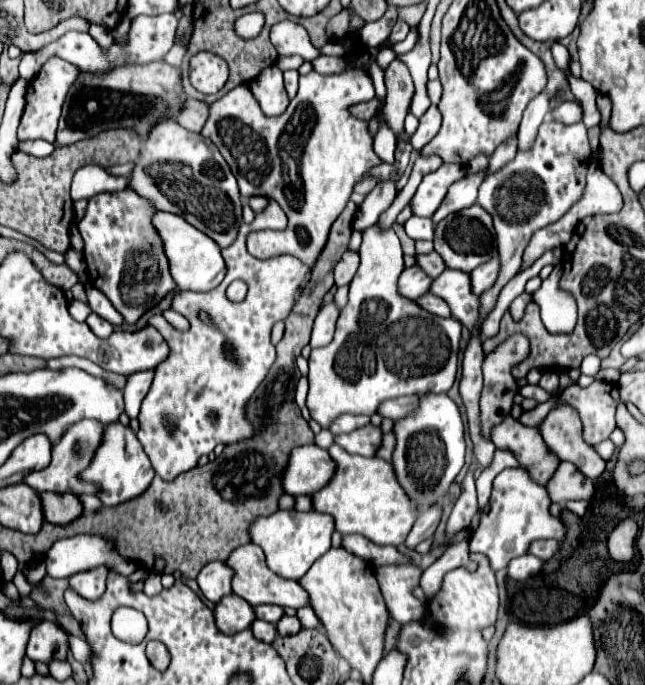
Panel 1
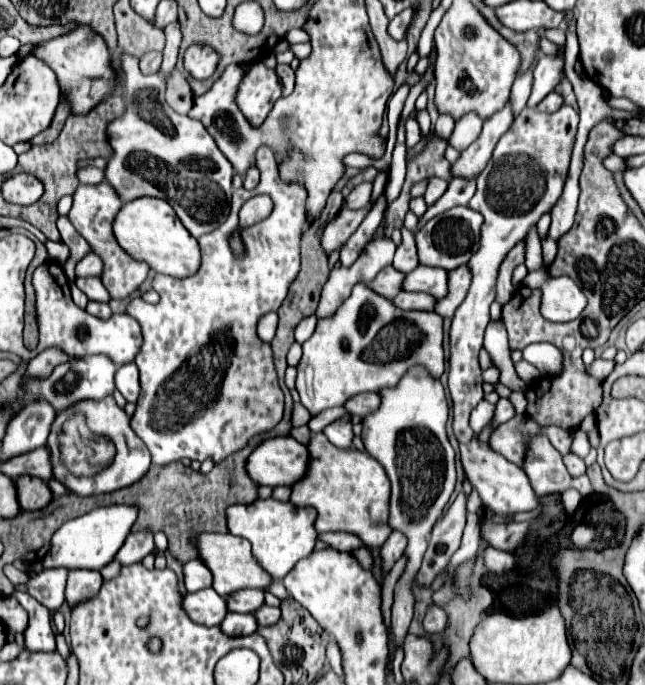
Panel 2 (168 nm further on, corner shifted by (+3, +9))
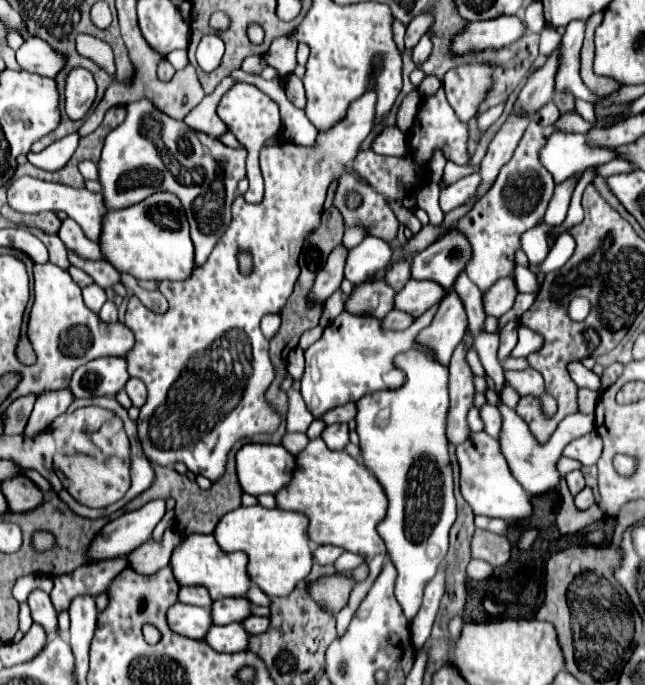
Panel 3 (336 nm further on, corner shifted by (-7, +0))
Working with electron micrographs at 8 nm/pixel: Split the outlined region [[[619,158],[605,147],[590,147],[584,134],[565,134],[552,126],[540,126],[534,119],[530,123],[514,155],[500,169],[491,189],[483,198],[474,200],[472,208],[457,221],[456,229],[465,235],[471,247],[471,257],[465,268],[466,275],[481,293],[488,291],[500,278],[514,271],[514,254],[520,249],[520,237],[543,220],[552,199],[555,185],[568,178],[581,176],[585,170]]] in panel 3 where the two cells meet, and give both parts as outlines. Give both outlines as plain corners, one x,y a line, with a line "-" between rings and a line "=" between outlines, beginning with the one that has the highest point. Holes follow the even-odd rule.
531,119
514,155
500,169
491,189
483,198
474,200
472,208
457,221
456,229
465,235
471,247
471,257
465,268
466,275
481,293
488,291
500,278
511,275
515,266
514,254
520,249
521,234
534,228
545,216
555,182
542,166
539,152
553,132
557,132
554,125
540,126
=
558,130
551,134
539,152
539,160
555,185
616,158
619,157
609,148
590,147
584,134
565,134

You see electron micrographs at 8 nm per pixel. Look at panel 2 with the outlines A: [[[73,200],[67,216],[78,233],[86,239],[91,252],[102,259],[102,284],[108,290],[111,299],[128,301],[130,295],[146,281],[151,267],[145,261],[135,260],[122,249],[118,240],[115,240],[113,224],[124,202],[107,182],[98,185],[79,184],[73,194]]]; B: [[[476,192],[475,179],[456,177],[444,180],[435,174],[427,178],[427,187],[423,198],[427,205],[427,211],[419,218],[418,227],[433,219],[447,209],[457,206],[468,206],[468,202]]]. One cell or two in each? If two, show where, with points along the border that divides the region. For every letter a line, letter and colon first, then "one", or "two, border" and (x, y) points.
A: one
B: two, border (449, 180), (443, 193), (431, 205), (427, 206)

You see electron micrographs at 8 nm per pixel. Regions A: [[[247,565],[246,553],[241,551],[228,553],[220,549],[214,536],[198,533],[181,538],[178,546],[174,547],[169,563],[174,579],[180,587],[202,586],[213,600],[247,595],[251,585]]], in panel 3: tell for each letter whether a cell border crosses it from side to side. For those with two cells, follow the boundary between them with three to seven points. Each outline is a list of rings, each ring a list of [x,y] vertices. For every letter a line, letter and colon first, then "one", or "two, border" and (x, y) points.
A: one

